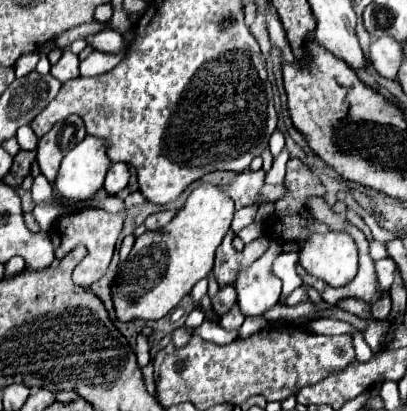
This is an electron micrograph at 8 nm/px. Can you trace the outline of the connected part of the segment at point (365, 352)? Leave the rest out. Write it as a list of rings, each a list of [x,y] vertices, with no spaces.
[[[356,332],[356,334],[352,334],[352,338],[354,338],[358,362],[368,362],[368,360],[372,360],[372,358],[374,358],[374,352],[372,352],[372,348],[366,344],[366,340],[362,338],[362,334]]]

